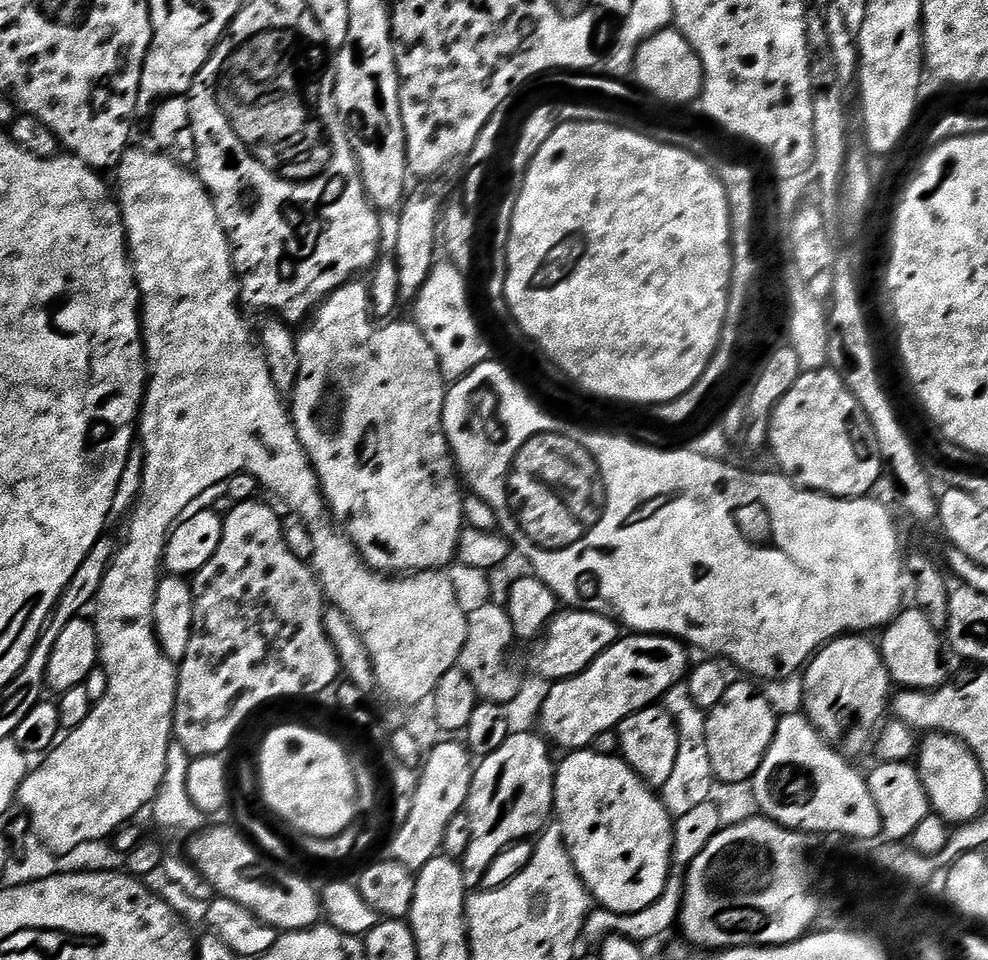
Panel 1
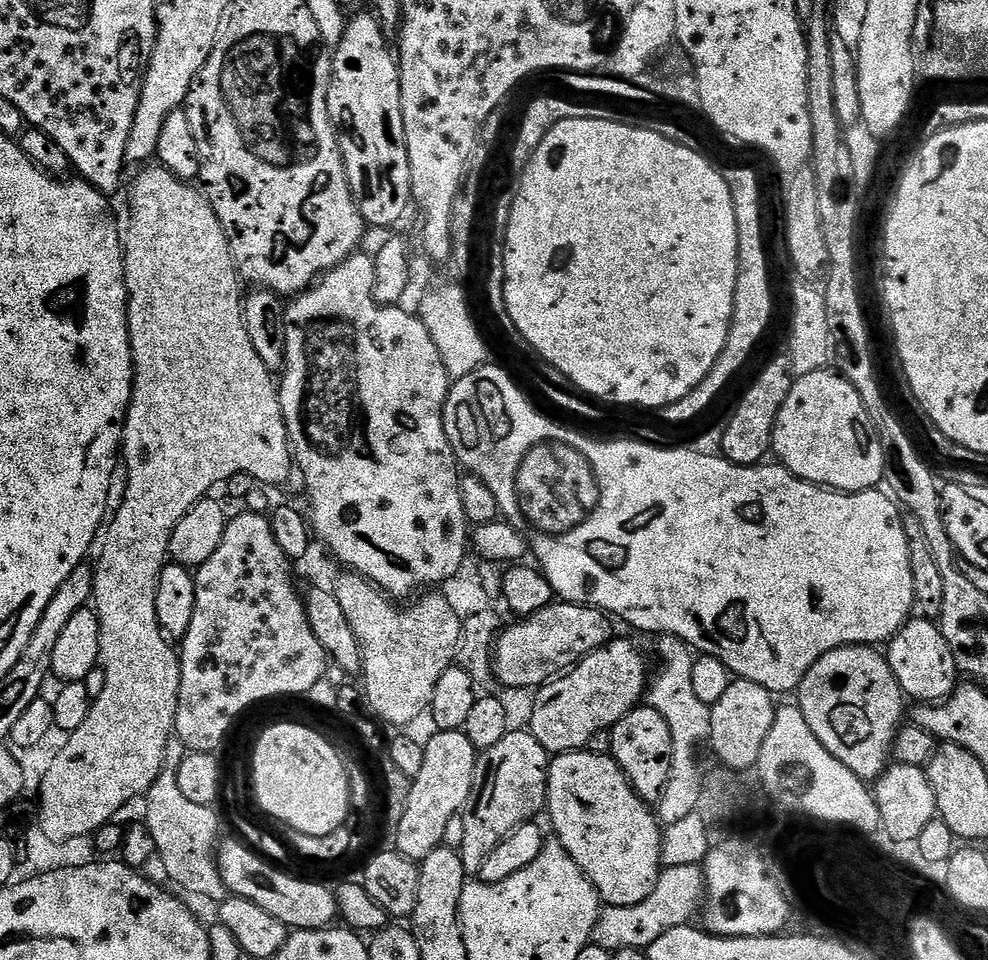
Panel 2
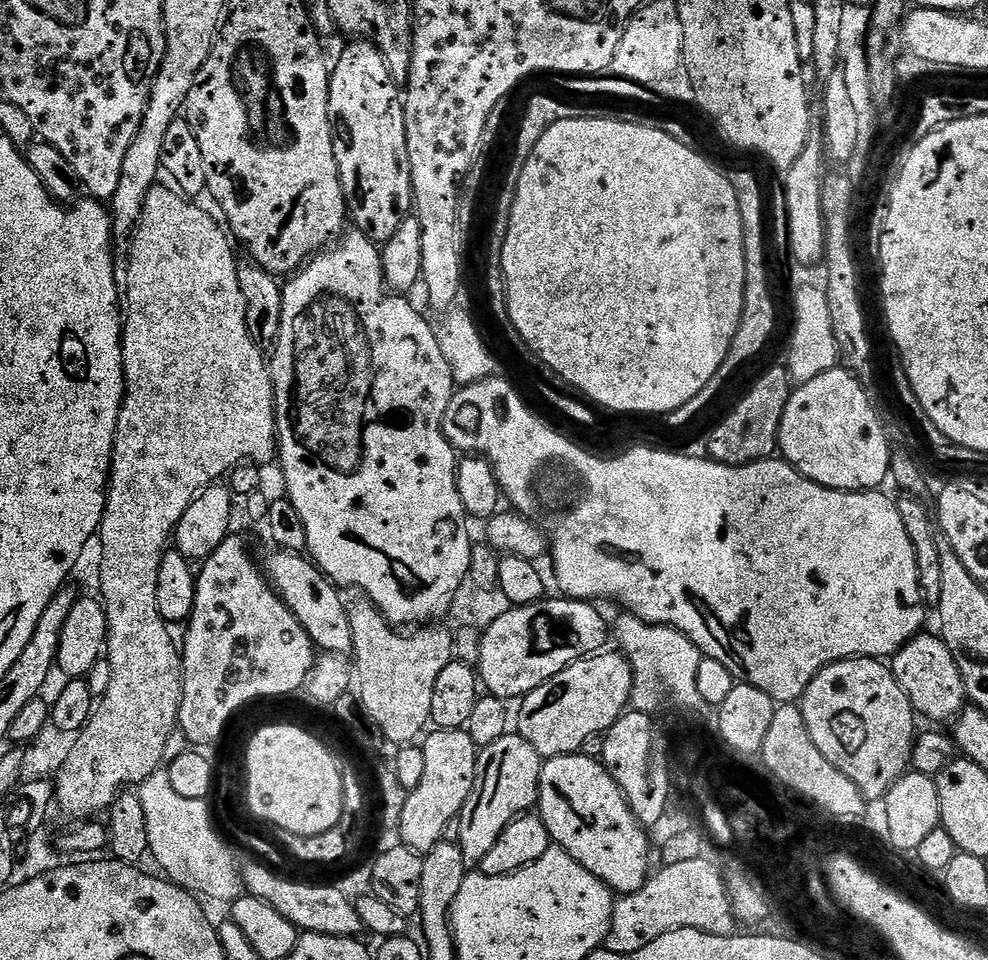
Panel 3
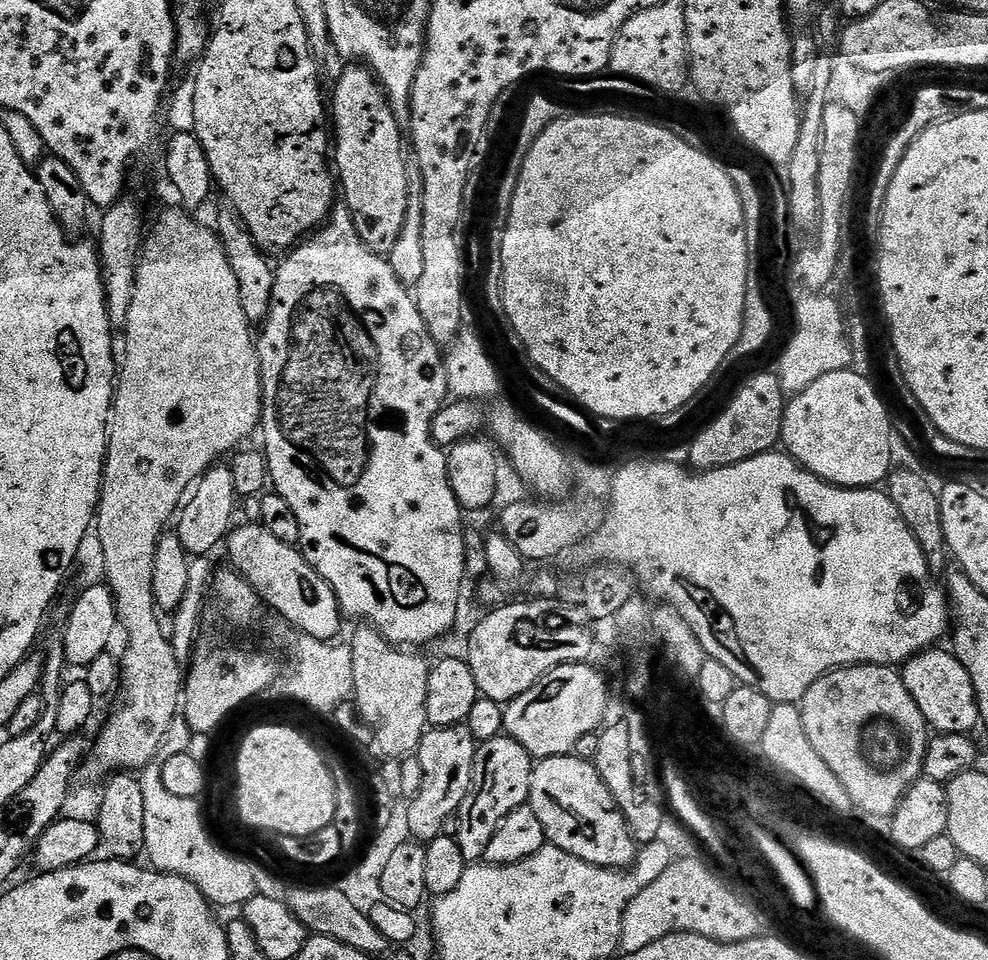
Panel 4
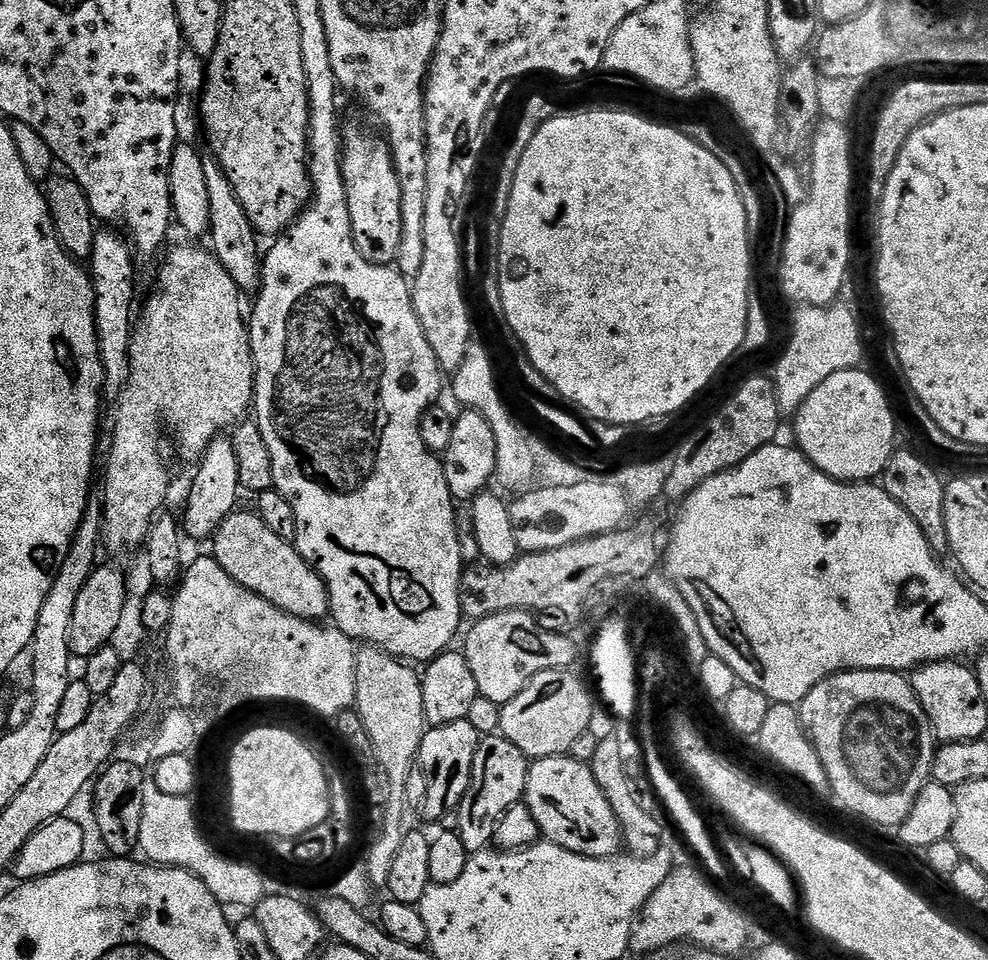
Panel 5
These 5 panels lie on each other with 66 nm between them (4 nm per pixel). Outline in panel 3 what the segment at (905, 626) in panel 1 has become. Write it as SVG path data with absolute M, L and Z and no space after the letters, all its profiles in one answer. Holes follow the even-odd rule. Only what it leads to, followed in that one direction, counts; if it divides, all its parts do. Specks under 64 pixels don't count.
M921 634L913 638L901 652L891 657L890 667L921 717L951 721L964 711L970 697L960 673L957 653L950 651L946 641L939 635L928 635Z

